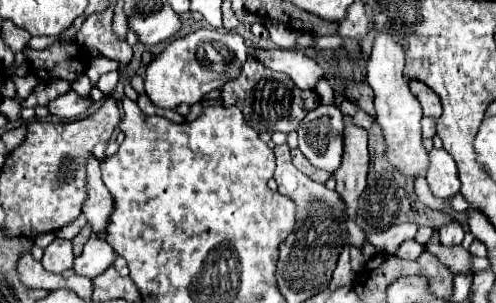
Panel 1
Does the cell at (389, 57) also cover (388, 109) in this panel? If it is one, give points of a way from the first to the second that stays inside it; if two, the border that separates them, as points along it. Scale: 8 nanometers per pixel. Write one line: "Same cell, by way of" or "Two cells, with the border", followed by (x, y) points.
Same cell, by way of (384, 107)

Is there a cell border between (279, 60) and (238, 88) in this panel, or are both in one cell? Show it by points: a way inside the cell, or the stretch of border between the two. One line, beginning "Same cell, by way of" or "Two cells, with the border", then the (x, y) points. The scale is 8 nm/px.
Two cells, with the border (247, 55), (253, 54), (269, 69), (287, 74), (297, 87), (304, 90), (315, 90)

